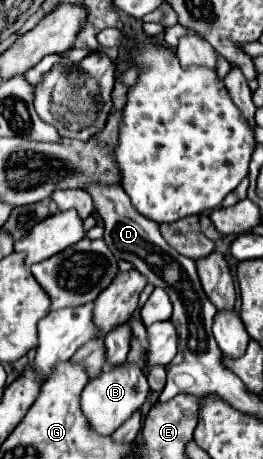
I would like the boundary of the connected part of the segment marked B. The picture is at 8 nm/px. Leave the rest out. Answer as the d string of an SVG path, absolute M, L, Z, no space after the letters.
M126 363L120 367L104 369L100 377L92 379L82 391L80 407L82 407L82 413L90 429L96 431L96 435L112 435L124 421L128 421L128 417L132 417L134 411L142 407L148 391L150 387L148 387L148 381L142 369L138 369L138 365L134 363Z

